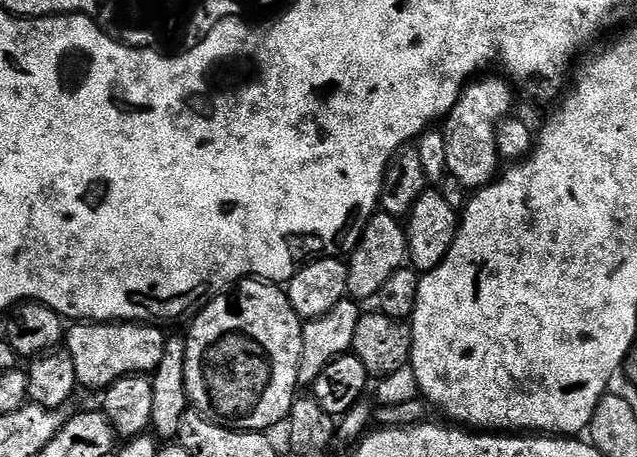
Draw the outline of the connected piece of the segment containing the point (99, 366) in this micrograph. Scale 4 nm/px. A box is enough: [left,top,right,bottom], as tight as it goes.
[64,321,167,392]

